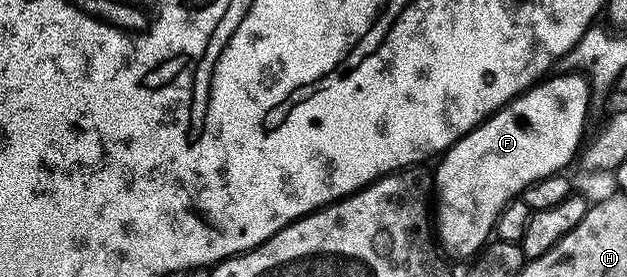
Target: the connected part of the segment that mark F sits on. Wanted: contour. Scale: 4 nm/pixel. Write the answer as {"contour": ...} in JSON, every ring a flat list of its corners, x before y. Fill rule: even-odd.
{"contour":[[579,72,557,73,521,94,509,106,502,107,476,130,459,138,439,159,440,167,434,170,434,234,441,251,449,259,475,259,493,241,492,229,499,224,504,209,515,198,517,201,531,186,538,184,538,180,564,174,567,166,577,161,586,142,584,129,588,126,588,108,592,98,592,84,585,75]]}

